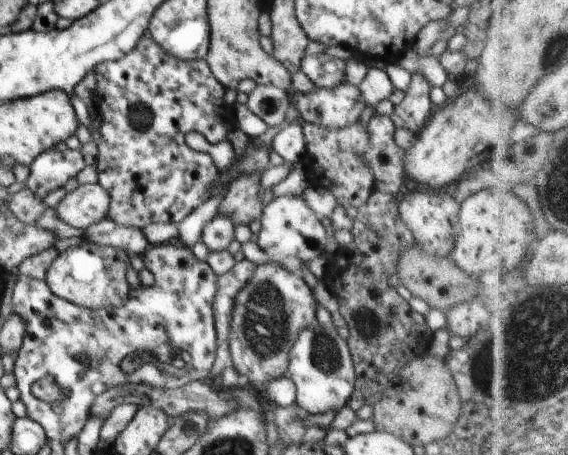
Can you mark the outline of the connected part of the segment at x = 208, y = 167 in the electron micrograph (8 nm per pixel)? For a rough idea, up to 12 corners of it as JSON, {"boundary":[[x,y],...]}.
{"boundary":[[144,37],[94,68],[108,217],[180,223],[233,110],[205,59]]}

